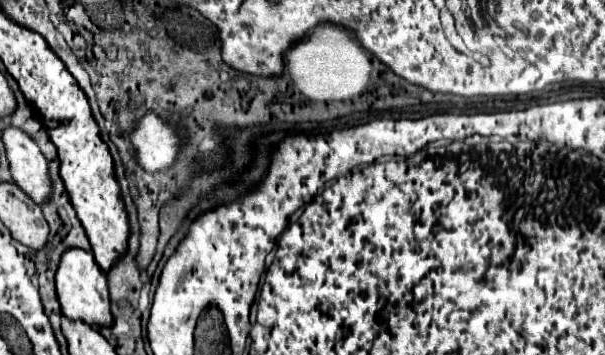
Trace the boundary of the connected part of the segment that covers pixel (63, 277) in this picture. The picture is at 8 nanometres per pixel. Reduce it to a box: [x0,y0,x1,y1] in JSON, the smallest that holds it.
[55,248,113,326]

